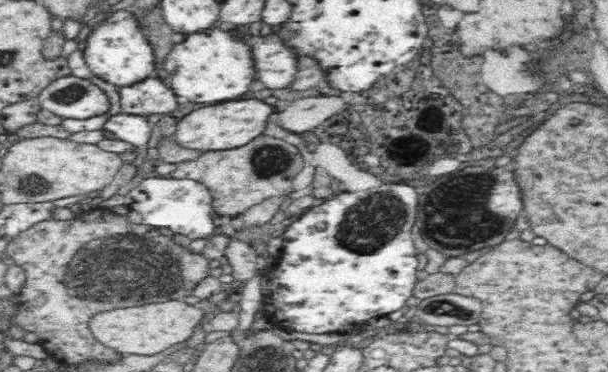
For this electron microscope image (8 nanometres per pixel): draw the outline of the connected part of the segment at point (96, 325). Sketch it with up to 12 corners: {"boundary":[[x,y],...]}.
{"boundary":[[179,299],[95,313],[115,352],[151,356],[190,338],[204,305]]}

